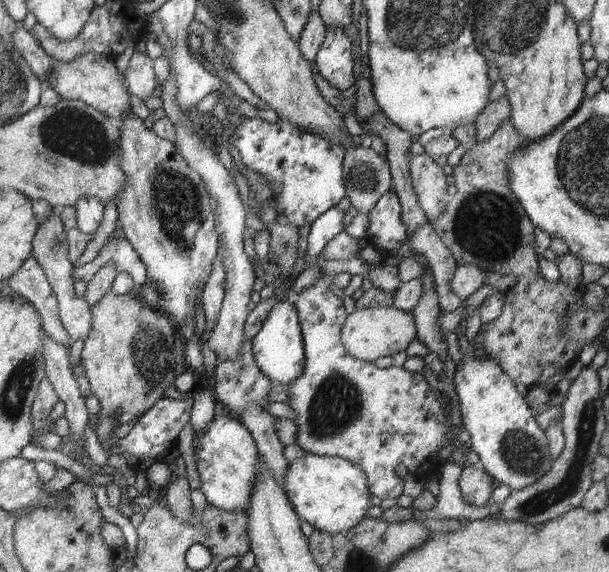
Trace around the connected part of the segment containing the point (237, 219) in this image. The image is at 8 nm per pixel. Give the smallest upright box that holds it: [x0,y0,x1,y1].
[175,124,255,361]

